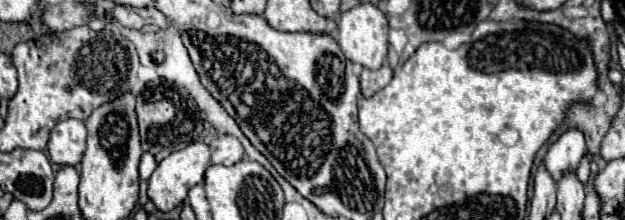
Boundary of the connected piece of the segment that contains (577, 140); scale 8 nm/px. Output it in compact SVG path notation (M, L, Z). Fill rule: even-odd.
M567 131L563 133L547 151L545 155L545 169L553 177L553 181L559 181L565 173L575 171L579 161L585 155L585 139L581 131Z

